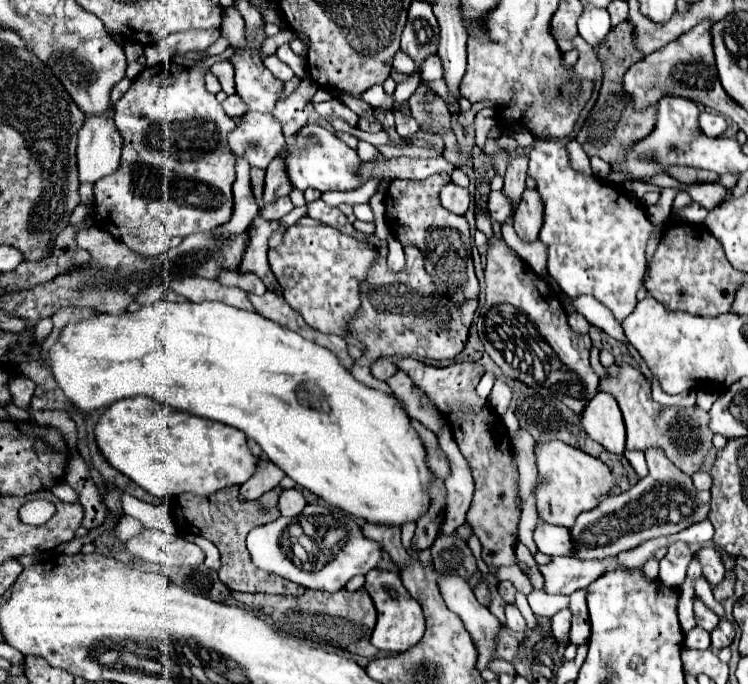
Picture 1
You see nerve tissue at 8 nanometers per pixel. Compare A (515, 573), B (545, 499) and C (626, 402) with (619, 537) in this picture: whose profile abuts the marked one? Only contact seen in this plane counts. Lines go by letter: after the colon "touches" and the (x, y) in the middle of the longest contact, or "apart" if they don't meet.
A: apart
B: touches (591, 508)
C: touches (668, 459)

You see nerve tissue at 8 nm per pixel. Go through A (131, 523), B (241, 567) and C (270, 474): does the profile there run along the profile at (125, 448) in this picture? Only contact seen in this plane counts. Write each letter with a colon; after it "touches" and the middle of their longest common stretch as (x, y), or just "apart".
A: apart
B: touches (211, 494)
C: touches (253, 472)

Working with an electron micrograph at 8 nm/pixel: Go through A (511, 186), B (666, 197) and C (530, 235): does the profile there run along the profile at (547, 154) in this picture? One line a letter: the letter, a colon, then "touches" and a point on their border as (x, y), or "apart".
A: touches (528, 165)
B: touches (648, 218)
C: touches (542, 211)

